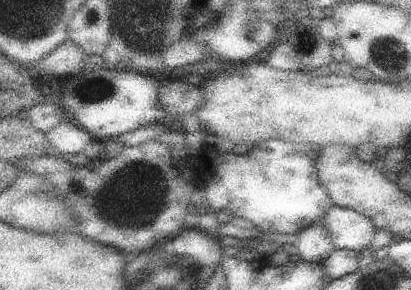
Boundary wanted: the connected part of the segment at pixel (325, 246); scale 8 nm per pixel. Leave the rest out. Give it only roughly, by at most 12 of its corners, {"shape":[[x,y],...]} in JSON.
{"shape":[[324,220],[297,235],[304,261],[322,265],[337,250]]}

